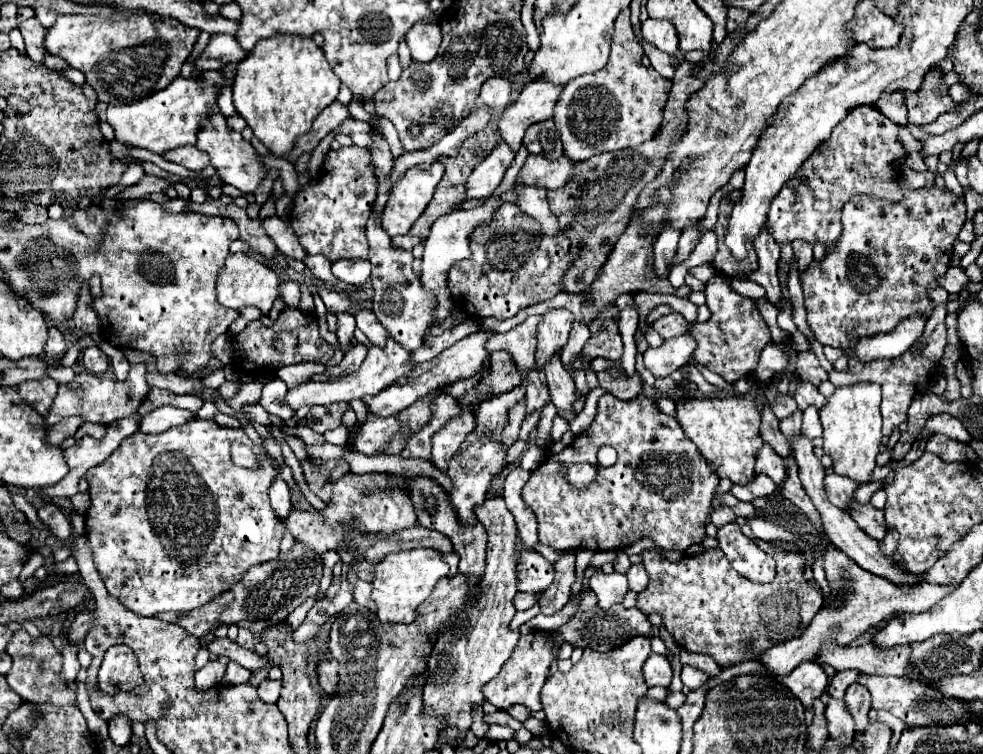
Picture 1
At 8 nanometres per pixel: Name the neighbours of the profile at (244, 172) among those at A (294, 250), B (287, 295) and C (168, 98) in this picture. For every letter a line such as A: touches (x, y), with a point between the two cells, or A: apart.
A: apart
B: apart
C: touches (202, 121)

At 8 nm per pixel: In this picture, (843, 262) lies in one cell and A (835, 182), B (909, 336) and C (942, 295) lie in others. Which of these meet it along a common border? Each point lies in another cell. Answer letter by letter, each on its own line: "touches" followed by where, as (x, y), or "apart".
A: touches (850, 199)
B: touches (894, 329)
C: touches (928, 294)

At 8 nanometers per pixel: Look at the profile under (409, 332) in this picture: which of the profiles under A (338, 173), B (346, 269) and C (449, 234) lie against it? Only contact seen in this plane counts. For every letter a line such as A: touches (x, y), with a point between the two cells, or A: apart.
A: touches (373, 202)
B: touches (370, 270)
C: touches (431, 295)

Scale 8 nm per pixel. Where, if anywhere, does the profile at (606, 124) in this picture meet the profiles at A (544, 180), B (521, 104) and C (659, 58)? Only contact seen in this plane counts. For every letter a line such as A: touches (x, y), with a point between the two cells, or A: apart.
A: touches (569, 158)
B: touches (555, 102)
C: touches (660, 73)

